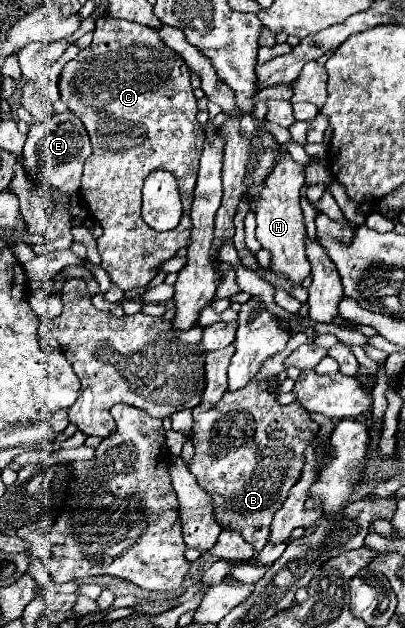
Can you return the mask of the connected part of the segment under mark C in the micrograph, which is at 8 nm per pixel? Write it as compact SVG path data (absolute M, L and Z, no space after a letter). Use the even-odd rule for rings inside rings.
M101 16L95 26L93 44L81 50L79 58L71 60L63 68L59 90L61 100L85 124L93 146L93 154L85 162L79 196L87 204L85 208L89 210L89 214L103 226L103 236L97 240L97 250L103 258L101 266L119 290L127 292L131 288L143 288L155 278L159 266L171 260L177 250L189 246L191 240L189 212L193 204L193 188L199 168L197 162L201 156L201 146L205 142L205 130L197 120L199 108L189 84L189 68L175 50L167 48L165 42L159 42L155 30L125 22L121 18ZM153 170L169 170L179 184L183 216L179 226L169 232L155 232L145 226L141 218L141 188L145 178Z

